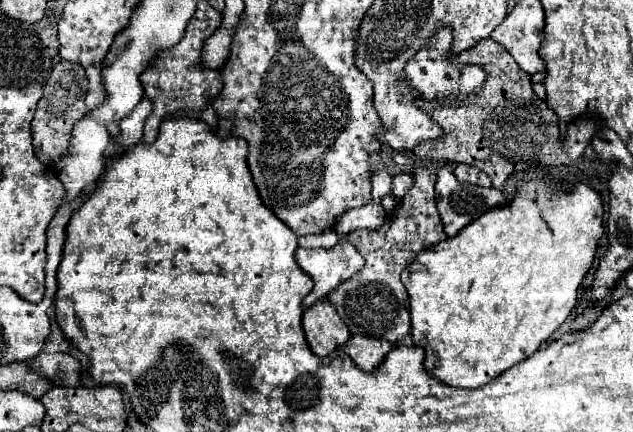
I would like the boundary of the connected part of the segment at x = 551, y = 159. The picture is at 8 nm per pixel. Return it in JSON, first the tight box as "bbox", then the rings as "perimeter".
{"bbox":[415,38,601,188],"perimeter":[[[483,38],[477,46],[461,52],[457,62],[481,64],[487,70],[487,82],[479,96],[469,96],[457,108],[439,108],[429,104],[427,112],[445,130],[445,136],[415,146],[419,158],[429,158],[447,164],[465,164],[483,170],[495,188],[501,188],[509,174],[523,172],[533,166],[561,166],[577,160],[589,144],[593,132],[601,126],[597,116],[583,116],[569,122],[565,136],[559,136],[559,118],[547,108],[543,116],[543,100],[531,88],[531,76],[513,62],[513,56],[493,42]]]}

